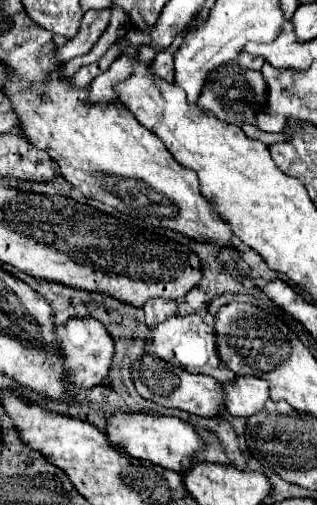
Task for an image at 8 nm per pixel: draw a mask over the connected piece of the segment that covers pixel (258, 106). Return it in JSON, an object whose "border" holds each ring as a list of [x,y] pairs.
{"border":[[[227,62],[215,70],[209,72],[207,82],[199,94],[197,106],[209,110],[215,118],[221,118],[227,124],[243,126],[243,124],[255,124],[259,112],[263,114],[267,106],[267,84],[261,74],[261,70],[249,70],[243,68],[237,62]]]}

